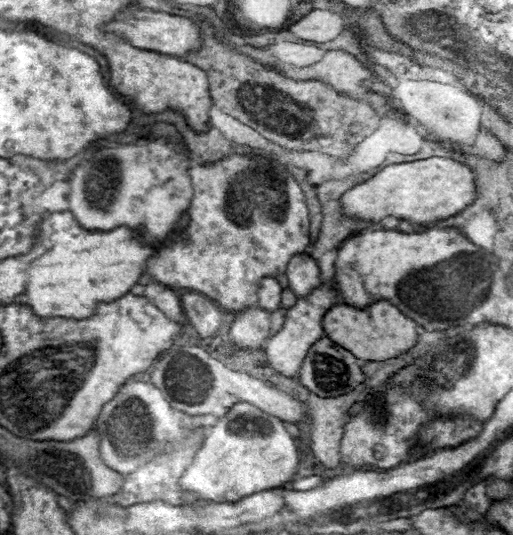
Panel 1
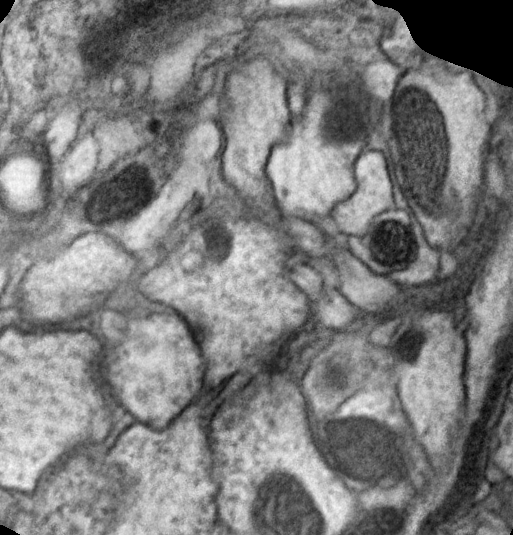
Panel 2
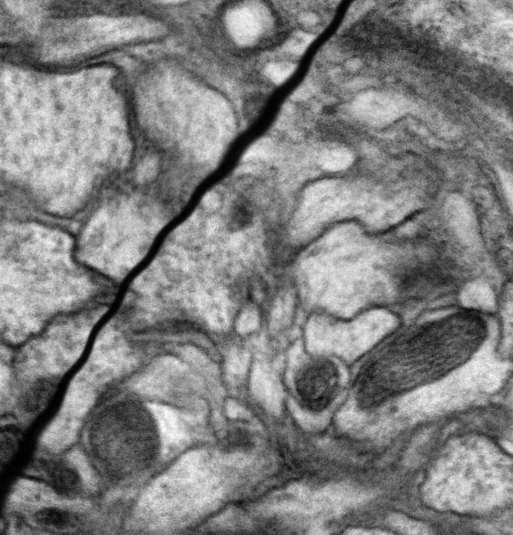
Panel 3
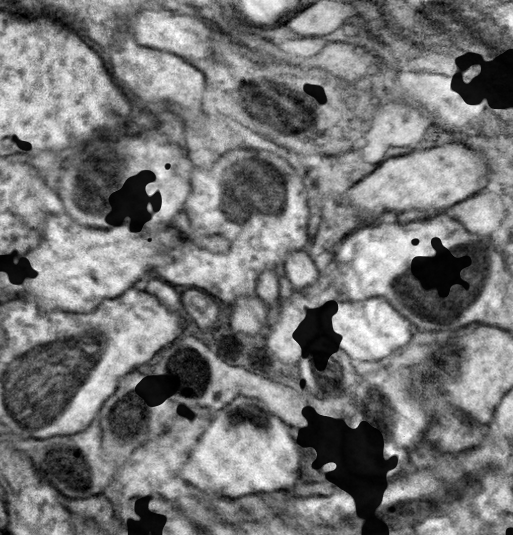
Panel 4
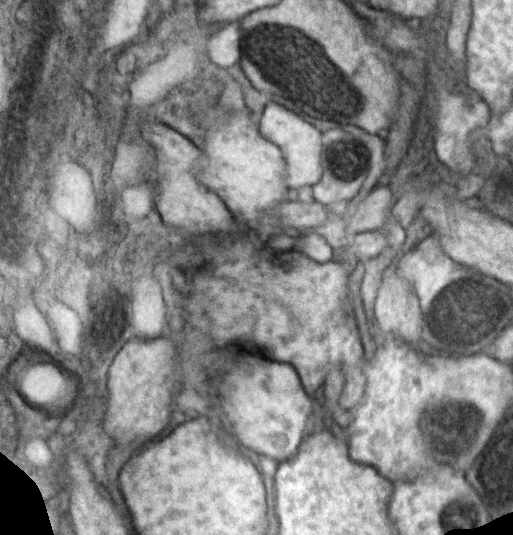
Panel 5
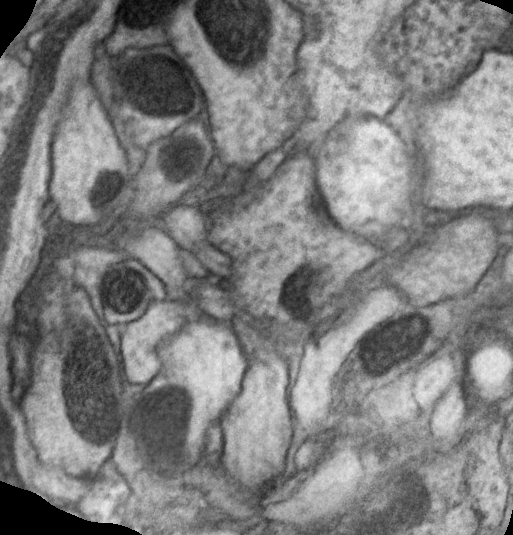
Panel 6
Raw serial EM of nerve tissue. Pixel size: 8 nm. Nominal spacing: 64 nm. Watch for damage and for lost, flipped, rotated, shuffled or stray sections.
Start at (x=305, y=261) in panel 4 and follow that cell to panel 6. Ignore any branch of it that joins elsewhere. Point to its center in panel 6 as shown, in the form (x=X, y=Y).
(x=212, y=299)

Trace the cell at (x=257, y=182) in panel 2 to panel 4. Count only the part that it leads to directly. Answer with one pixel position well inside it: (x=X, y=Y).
(x=442, y=176)

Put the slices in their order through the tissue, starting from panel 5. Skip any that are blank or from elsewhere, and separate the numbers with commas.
5, 3, 2, 6, 1, 4

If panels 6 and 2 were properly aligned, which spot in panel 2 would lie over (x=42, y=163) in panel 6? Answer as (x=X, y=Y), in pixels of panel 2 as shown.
(x=473, y=368)

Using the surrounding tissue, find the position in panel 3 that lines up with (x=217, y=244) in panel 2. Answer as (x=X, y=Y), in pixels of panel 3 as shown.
(x=237, y=216)

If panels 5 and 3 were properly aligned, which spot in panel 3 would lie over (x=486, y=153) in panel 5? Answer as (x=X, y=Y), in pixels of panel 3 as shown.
(x=278, y=529)

